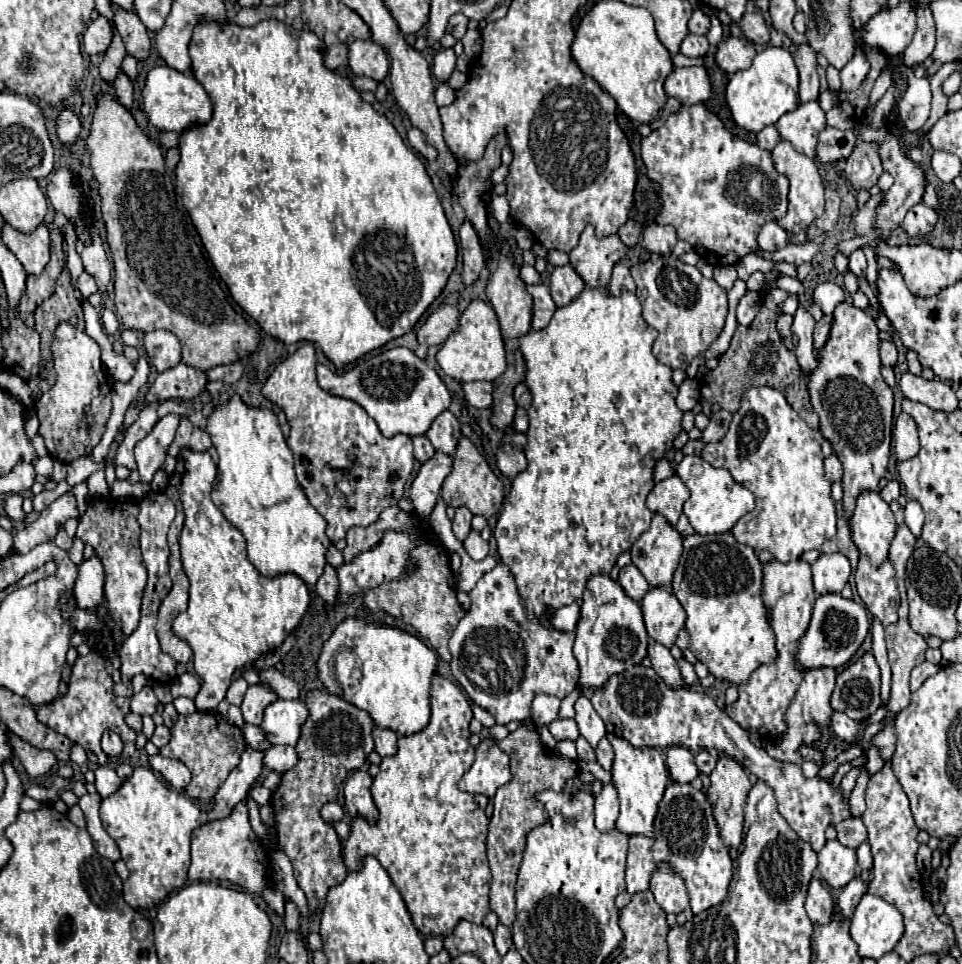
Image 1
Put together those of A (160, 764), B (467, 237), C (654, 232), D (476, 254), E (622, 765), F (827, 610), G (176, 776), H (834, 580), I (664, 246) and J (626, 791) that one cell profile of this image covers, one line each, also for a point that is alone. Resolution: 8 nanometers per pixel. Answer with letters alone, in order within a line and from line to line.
A G
B D
C I
E J
F
H

